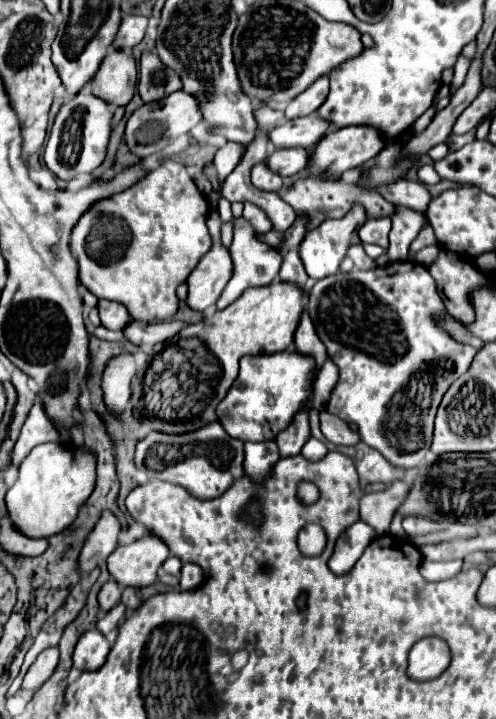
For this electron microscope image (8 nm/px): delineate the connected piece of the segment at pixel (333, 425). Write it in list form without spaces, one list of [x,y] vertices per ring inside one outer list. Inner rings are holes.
[[[321,412],[321,432],[323,436],[333,442],[333,444],[343,444],[343,446],[351,446],[357,444],[361,438],[357,432],[353,432],[347,422],[343,422],[341,418],[329,414],[329,412]]]

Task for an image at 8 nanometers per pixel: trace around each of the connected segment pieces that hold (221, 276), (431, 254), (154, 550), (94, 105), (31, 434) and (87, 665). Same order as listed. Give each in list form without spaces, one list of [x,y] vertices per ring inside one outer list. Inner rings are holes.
[[[213,210],[207,218],[207,228],[213,236],[211,250],[187,278],[187,306],[195,312],[205,312],[209,306],[215,306],[227,280],[231,278],[231,256],[221,244],[221,225],[218,212]]]
[[[438,244],[427,246],[427,248],[423,248],[423,250],[419,250],[419,252],[413,254],[413,262],[421,264],[421,266],[429,266],[435,260],[435,256],[439,254],[439,250],[440,245]]]
[[[145,534],[127,546],[117,546],[107,558],[107,570],[117,584],[143,588],[157,580],[157,570],[167,558],[169,548],[157,536]]]
[[[89,84],[75,96],[75,100],[69,100],[61,106],[55,124],[51,128],[43,160],[47,168],[61,180],[69,182],[79,174],[91,174],[97,166],[103,164],[107,156],[107,144],[111,134],[111,118],[113,108],[107,108],[103,100],[95,100],[95,96],[89,94]]]
[[[39,400],[33,404],[27,422],[21,428],[19,440],[15,442],[15,448],[11,452],[11,466],[19,466],[21,460],[39,444],[45,442],[57,442],[59,430],[51,424],[51,420],[47,420],[47,414],[43,412],[43,406],[39,404]]]
[[[99,630],[85,632],[75,646],[73,666],[79,670],[99,670],[105,664],[109,650],[111,644]]]

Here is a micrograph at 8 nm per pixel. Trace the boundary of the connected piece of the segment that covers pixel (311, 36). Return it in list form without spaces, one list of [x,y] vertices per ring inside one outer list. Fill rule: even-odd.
[[[289,2],[273,8],[261,8],[259,4],[253,4],[243,16],[239,16],[239,26],[233,36],[233,54],[235,54],[235,66],[237,66],[241,90],[251,100],[267,102],[267,104],[291,102],[297,94],[307,90],[317,78],[329,76],[331,70],[359,56],[361,52],[363,52],[363,42],[361,42],[361,34],[355,28],[341,22],[327,22],[311,8],[301,6],[297,2]],[[291,64],[301,64],[301,72],[295,74],[295,68],[291,68]]]

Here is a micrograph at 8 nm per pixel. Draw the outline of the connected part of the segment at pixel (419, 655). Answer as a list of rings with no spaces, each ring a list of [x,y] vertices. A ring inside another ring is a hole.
[[[421,638],[409,652],[407,674],[413,680],[433,680],[447,670],[451,662],[449,646],[441,638]]]

